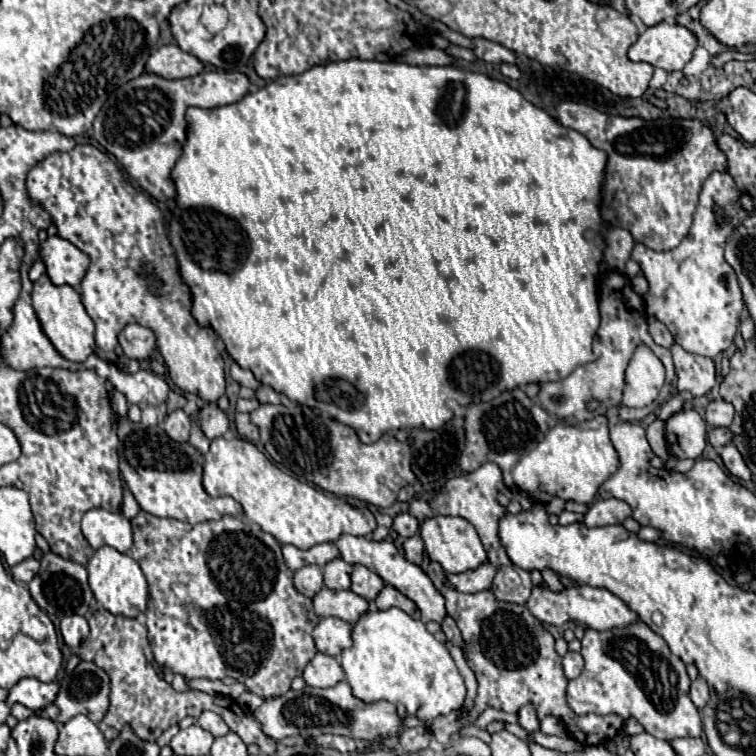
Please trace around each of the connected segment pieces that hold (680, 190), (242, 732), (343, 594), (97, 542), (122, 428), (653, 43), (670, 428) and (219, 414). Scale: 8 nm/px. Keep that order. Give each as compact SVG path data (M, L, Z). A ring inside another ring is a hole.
M563 101L557 105L557 121L563 127L571 127L583 133L593 147L607 153L605 167L605 183L601 189L601 221L605 227L621 227L627 229L635 243L643 243L653 251L675 249L683 237L687 235L693 219L693 211L697 205L697 195L703 185L703 177L713 173L715 169L727 169L727 159L723 151L719 151L713 131L697 119L623 119L615 115L605 115L589 105Z
M99 611L103 621L99 623L97 617L89 619L89 637L75 649L75 655L83 661L95 663L101 667L111 679L111 693L109 693L109 711L105 713L103 721L97 725L107 741L115 741L125 725L133 729L133 733L143 741L157 741L159 735L169 729L171 725L179 725L185 717L199 717L203 711L213 711L229 725L233 733L237 733L245 745L259 745L265 755L275 753L275 741L271 737L263 737L259 723L251 715L251 711L243 711L235 699L207 695L203 691L187 691L177 693L167 681L159 679L153 665L151 665L151 649L147 641L147 627L141 625L137 619L117 617L109 611Z
M323 587L315 597L313 597L313 607L319 617L339 617L347 623L359 621L363 613L369 611L369 601L359 597L353 591L333 591Z
M91 509L85 513L81 529L93 549L109 545L121 553L127 553L133 547L131 523L121 513Z
M129 419L119 421L117 435L121 477L143 511L187 523L201 523L209 519L219 519L223 515L241 515L241 507L235 499L227 495L211 497L205 493L201 485L201 453L189 443L179 445L171 441L169 445L169 437L163 433L161 427L143 427L141 423L131 423ZM135 465L139 465L139 469L135 469Z
M659 23L655 27L647 27L647 31L639 35L637 43L629 47L629 59L637 63L643 61L671 73L685 67L695 47L697 39L689 29Z
M685 407L665 421L665 437L675 457L697 459L707 445L707 425L695 409Z
M217 405L203 407L199 411L199 421L201 421L201 431L209 439L217 439L217 437L221 437L229 429L229 419Z

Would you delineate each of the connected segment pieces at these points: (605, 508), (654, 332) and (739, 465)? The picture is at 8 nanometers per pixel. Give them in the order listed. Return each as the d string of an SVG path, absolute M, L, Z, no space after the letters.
M597 499L589 505L589 511L585 513L583 523L587 527L615 525L615 523L621 523L629 515L631 515L631 509L627 503L619 499Z
M649 317L649 333L651 333L653 341L655 341L657 345L661 345L661 347L671 349L673 343L675 343L673 337L671 337L671 333L667 331L667 327L665 327L661 321L657 321L655 317Z
M729 443L729 445L725 445L721 449L721 459L723 459L723 465L727 467L727 471L731 475L735 475L735 477L739 477L743 481L749 481L751 479L751 471L747 469L741 453L737 451L737 447L733 443Z

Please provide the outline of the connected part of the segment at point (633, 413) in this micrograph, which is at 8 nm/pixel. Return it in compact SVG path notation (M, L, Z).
M651 403L649 407L643 407L643 409L627 409L627 407L619 407L621 411L621 419L623 421L635 421L635 419L643 419L645 415L653 413L657 409L657 403Z

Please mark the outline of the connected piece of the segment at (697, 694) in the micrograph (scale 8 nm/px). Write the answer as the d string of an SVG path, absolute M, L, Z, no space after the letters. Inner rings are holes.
M697 677L695 681L691 681L689 697L691 697L691 701L695 703L695 707L699 707L699 709L703 709L703 705L709 701L709 689L707 689L707 683L705 683L701 677Z

